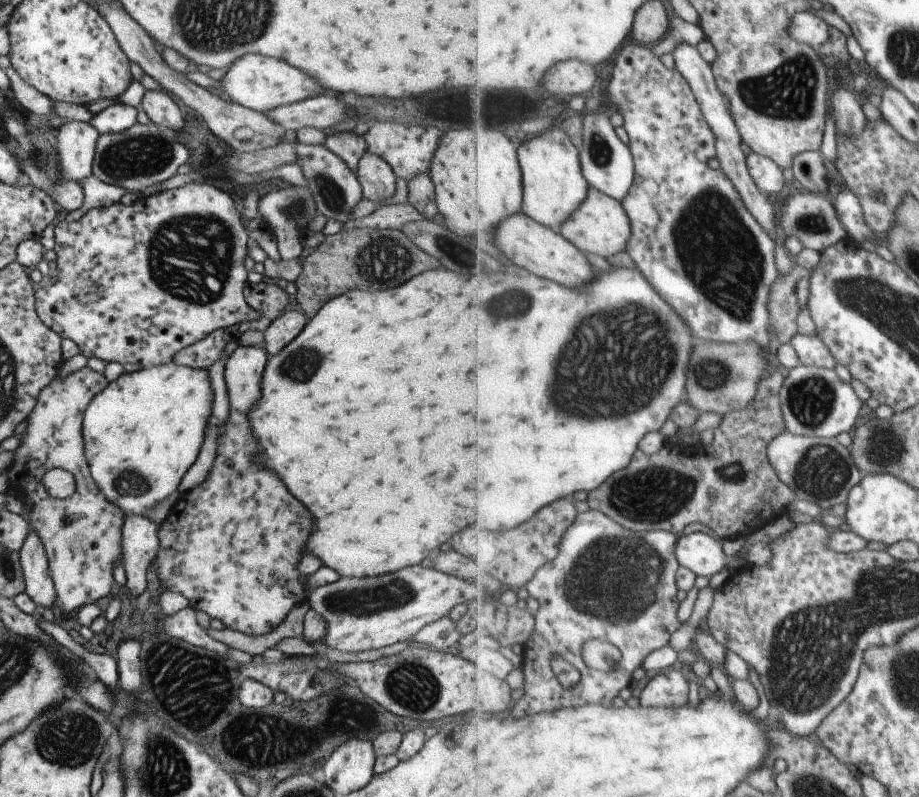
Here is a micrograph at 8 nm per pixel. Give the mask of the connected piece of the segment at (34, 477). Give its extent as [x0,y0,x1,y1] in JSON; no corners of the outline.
[2,367,124,616]

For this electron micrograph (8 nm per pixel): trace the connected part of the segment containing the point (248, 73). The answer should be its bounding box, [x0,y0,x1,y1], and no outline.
[215,54,327,114]

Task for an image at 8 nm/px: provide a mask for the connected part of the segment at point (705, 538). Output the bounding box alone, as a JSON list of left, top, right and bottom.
[676,531,727,577]

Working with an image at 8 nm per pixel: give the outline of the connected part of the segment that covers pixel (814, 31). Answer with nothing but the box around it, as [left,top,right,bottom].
[790,11,831,50]

